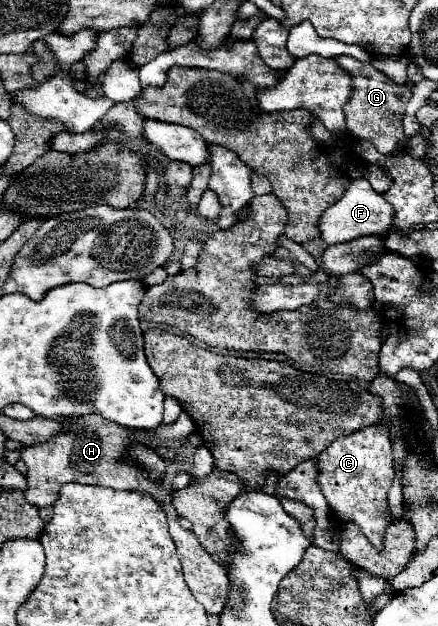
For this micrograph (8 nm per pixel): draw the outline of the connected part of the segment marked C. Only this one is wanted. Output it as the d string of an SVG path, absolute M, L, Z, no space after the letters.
M375 424L363 428L355 434L337 438L323 454L317 458L319 486L337 522L353 520L359 530L371 540L371 544L381 550L383 534L389 524L387 516L387 492L393 480L393 450L389 438L389 426Z

